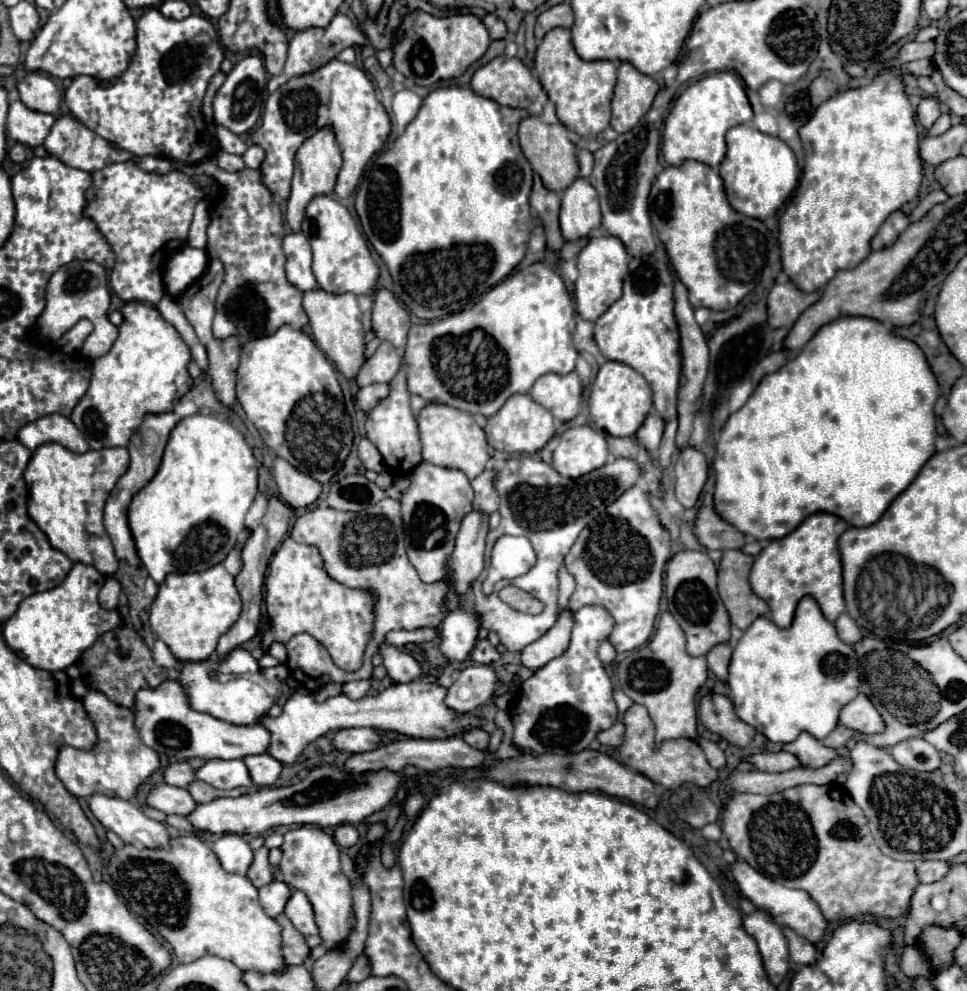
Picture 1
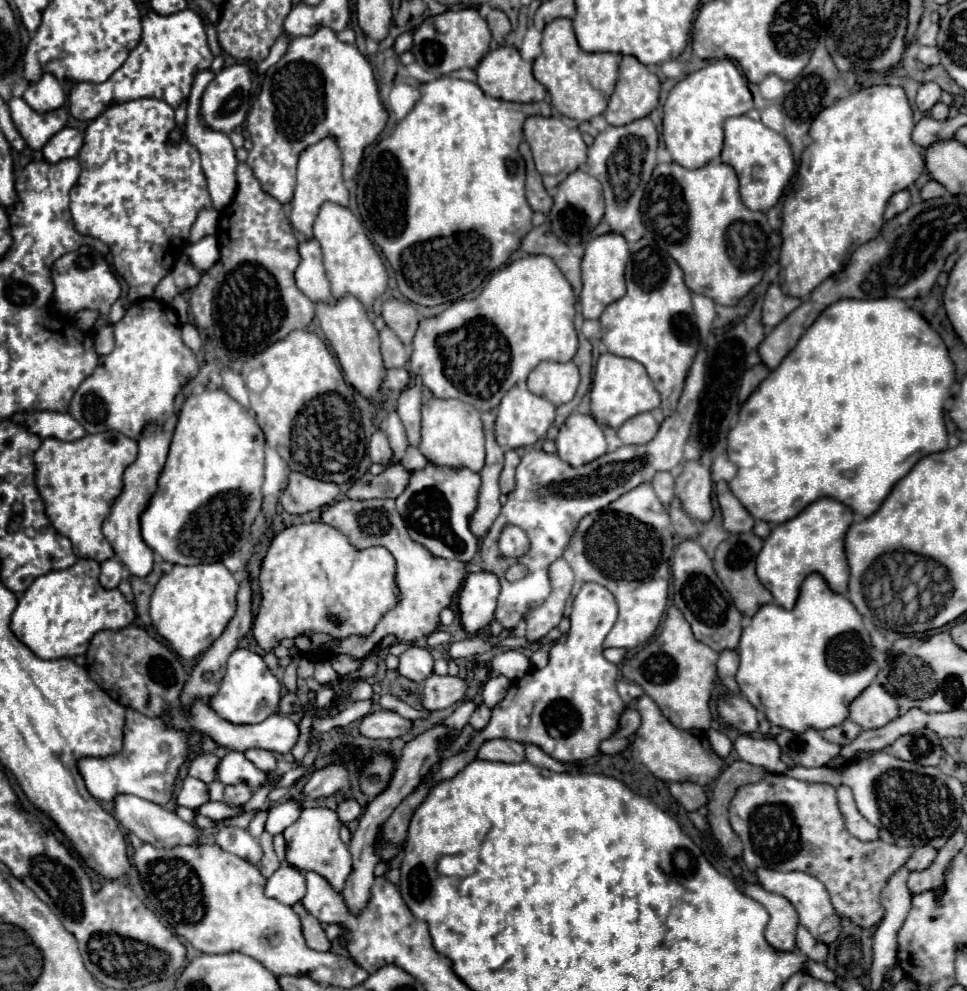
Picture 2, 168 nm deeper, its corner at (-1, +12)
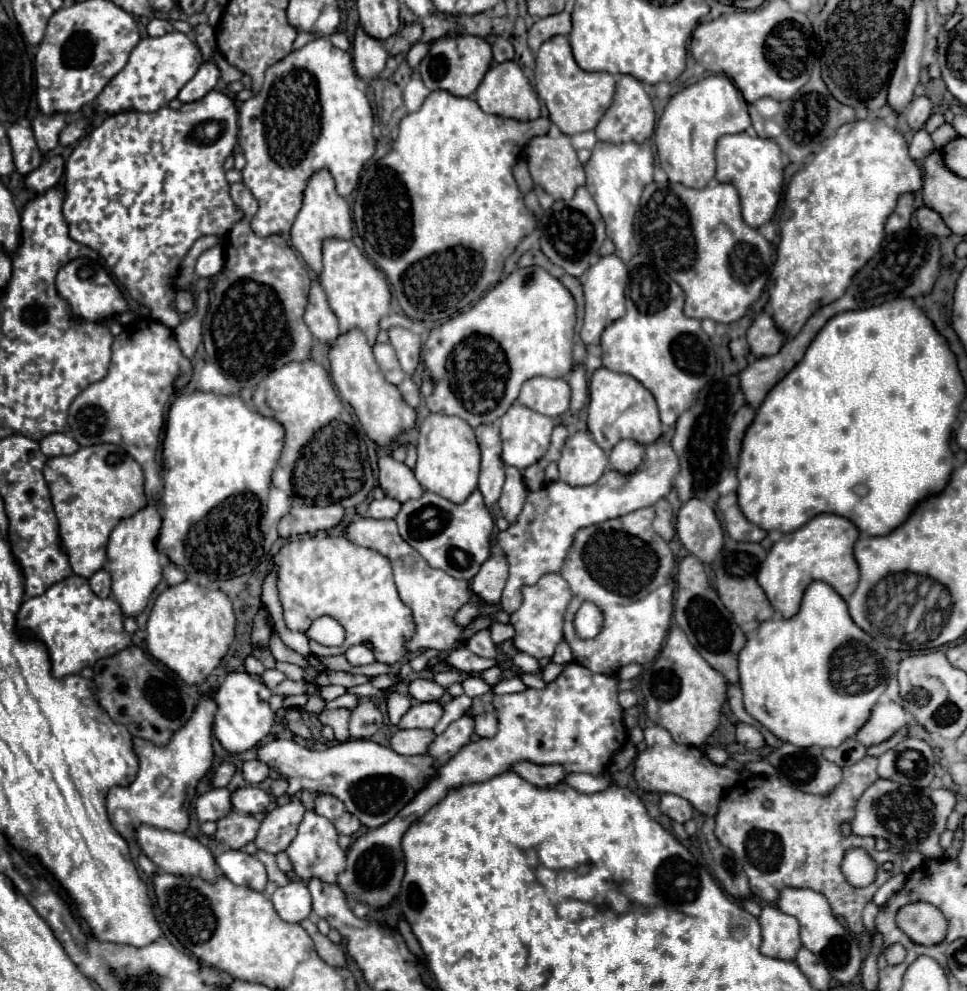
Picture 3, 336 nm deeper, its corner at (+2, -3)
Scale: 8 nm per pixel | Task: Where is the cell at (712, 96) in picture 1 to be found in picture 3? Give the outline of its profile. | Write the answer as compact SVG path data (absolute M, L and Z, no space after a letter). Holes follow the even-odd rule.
M709 75L669 99L669 103L657 123L657 129L655 129L659 163L665 169L665 173L669 175L669 181L683 183L685 187L701 189L715 177L715 143L717 143L717 139L727 133L741 133L749 125L751 125L751 119L749 119L747 105L743 101L739 89L725 75Z

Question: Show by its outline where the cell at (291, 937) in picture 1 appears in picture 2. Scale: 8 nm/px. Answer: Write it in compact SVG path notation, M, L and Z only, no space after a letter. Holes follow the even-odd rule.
M300 902L294 904L292 908L294 908L294 912L300 916L300 920L302 920L306 944L308 944L312 950L320 950L320 952L330 950L332 942L326 938L326 932L324 932L324 928L322 928L322 924L320 924L312 914L308 914L306 908L304 908Z

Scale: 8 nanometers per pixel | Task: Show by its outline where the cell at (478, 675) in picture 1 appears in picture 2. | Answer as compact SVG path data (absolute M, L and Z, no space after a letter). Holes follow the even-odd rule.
M432 674L424 680L424 690L420 702L426 710L442 710L460 702L468 690L468 682L458 676L438 676Z

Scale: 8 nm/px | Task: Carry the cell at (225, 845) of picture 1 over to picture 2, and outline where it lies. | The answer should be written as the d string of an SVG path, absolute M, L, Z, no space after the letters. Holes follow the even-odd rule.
M222 826L216 834L216 844L230 852L240 856L242 860L250 862L250 864L260 864L262 860L262 848L260 842L244 828L238 826Z

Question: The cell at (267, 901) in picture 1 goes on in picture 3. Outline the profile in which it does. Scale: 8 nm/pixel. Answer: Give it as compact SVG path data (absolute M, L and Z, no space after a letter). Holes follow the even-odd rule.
M291 881L271 895L277 915L287 923L301 923L311 915L311 895L303 881Z

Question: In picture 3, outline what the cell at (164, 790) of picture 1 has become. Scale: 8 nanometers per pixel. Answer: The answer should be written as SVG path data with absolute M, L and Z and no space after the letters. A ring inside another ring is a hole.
M227 787L225 789L211 789L203 795L199 795L195 801L195 813L197 813L199 823L217 821L221 815L225 815L225 811L231 811Z

